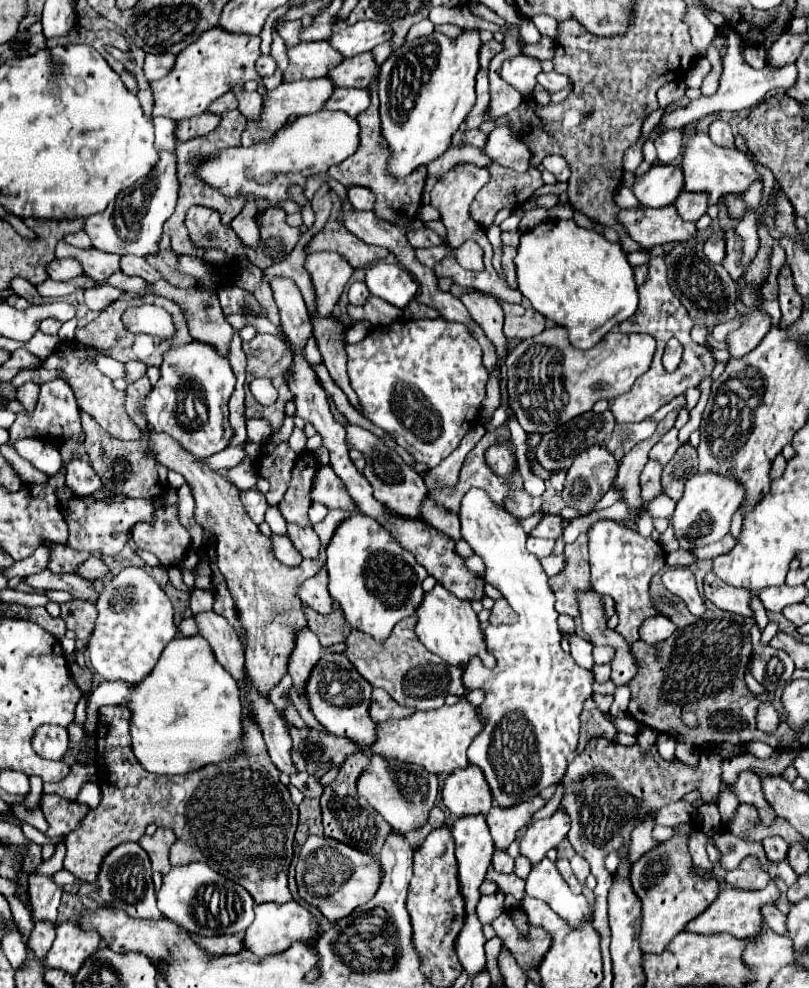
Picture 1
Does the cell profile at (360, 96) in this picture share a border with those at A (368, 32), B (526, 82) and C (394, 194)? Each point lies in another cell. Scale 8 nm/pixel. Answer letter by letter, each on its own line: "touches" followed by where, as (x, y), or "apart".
A: apart
B: apart
C: touches (369, 102)

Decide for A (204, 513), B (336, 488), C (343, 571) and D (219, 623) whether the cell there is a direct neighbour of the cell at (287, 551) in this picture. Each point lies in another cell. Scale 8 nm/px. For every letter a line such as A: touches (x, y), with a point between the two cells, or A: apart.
A: touches (278, 559)
B: apart
C: apart
D: apart

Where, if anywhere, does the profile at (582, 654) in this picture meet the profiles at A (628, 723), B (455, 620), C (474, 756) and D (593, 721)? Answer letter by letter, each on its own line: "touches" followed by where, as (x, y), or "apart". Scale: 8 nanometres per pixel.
A: apart
B: apart
C: touches (578, 664)
D: apart

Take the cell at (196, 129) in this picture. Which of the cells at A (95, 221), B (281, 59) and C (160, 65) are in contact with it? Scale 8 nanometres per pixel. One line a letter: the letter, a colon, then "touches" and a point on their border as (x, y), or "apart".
A: touches (176, 133)
B: apart
C: apart

